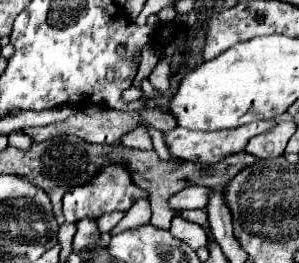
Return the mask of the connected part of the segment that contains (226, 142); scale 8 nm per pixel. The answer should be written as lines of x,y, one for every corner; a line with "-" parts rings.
261,120
243,128
219,132
193,132
187,128
175,128
165,134
165,142
171,154
177,158
199,164
217,164
219,160
225,160
235,152
243,152
253,136
263,134
275,126
275,120

